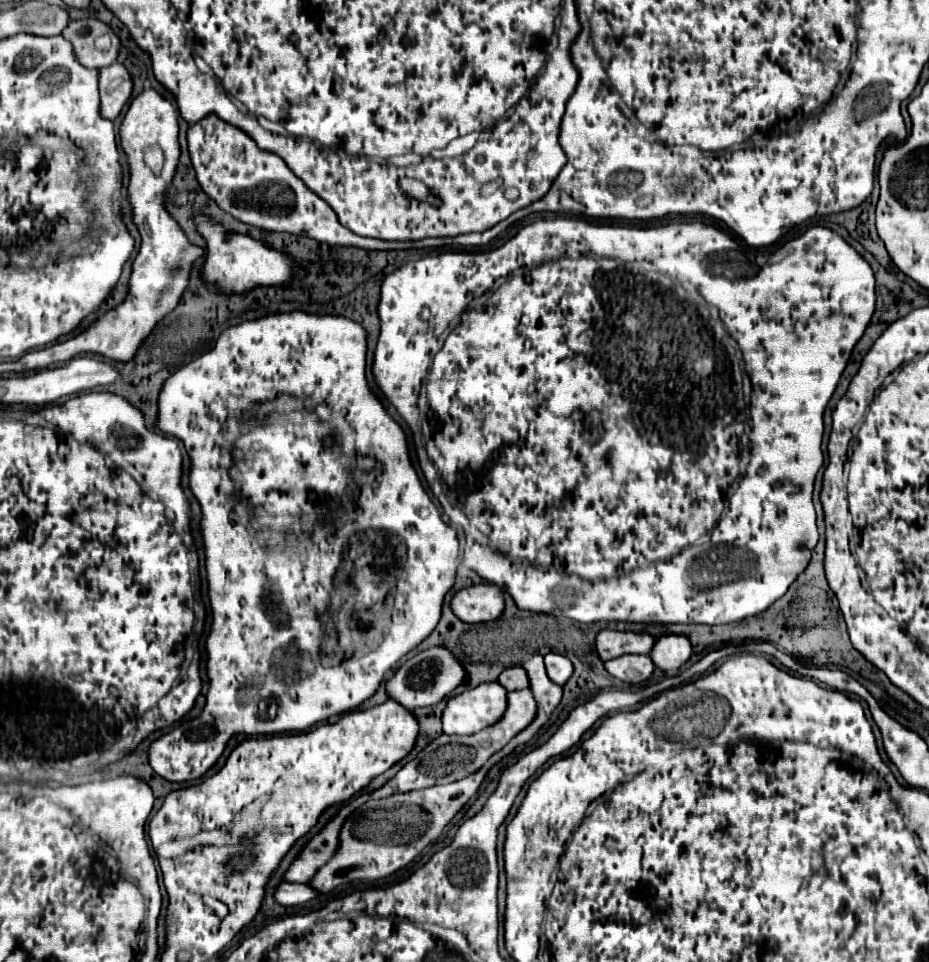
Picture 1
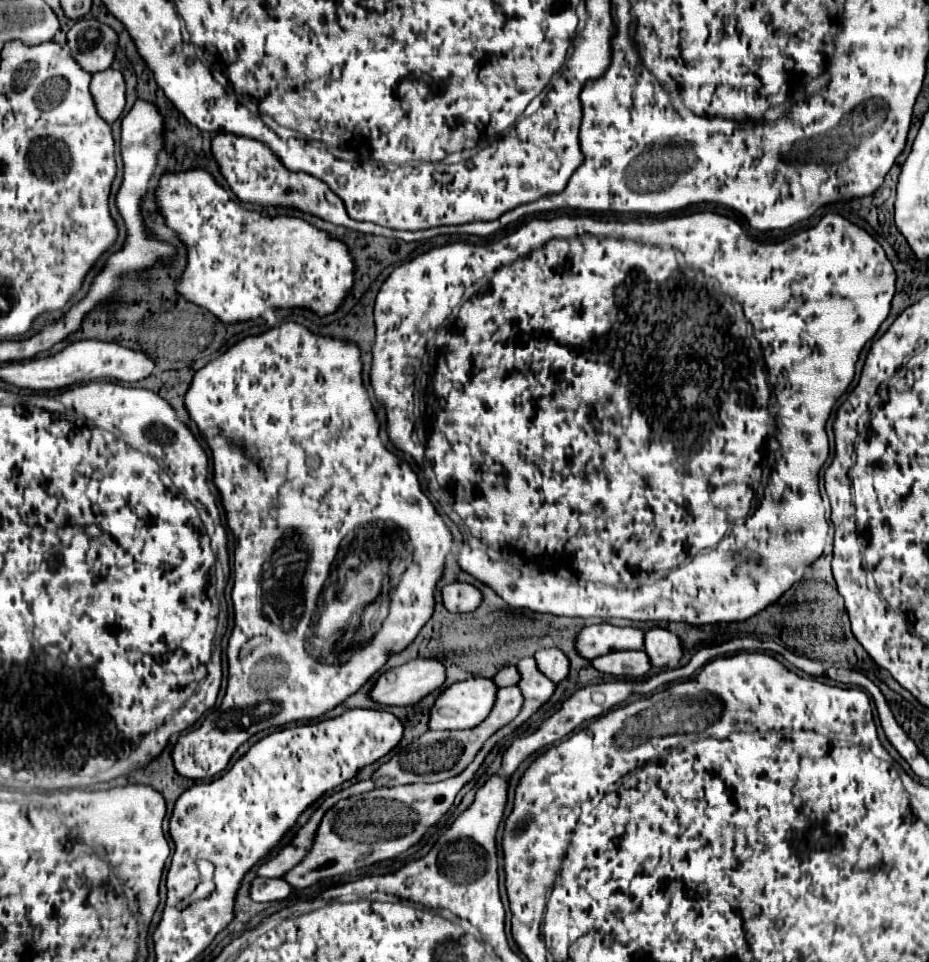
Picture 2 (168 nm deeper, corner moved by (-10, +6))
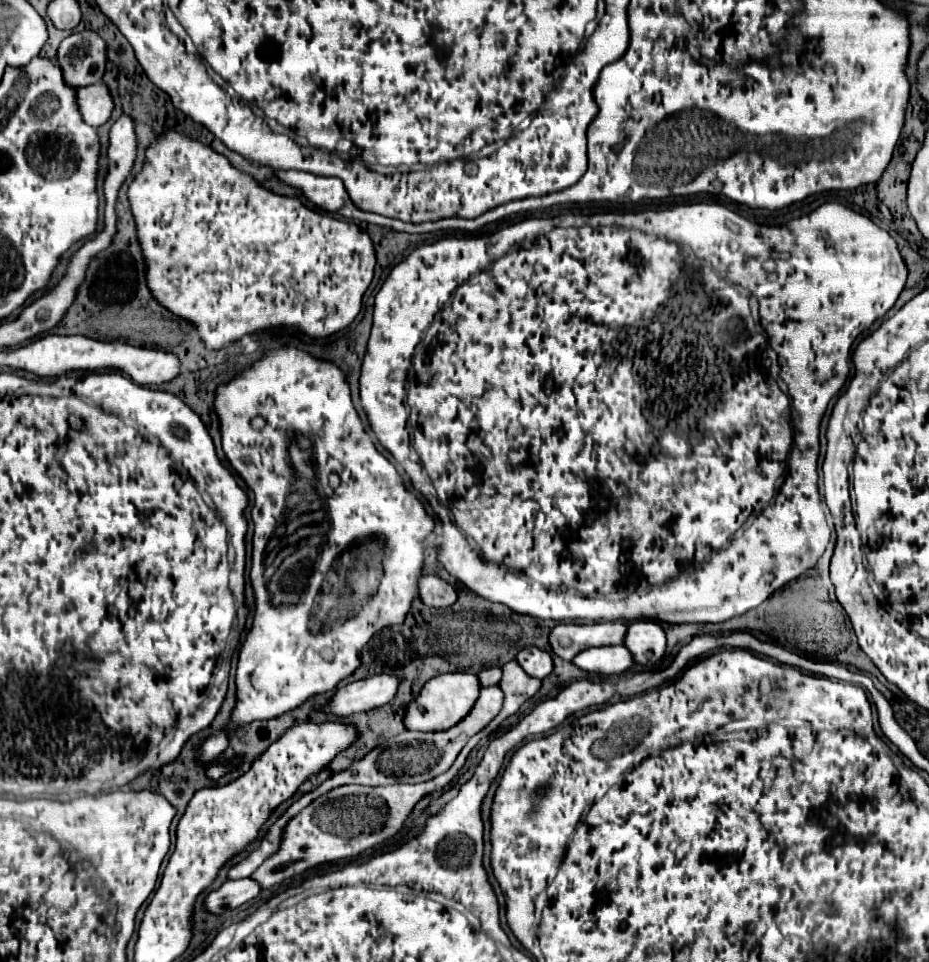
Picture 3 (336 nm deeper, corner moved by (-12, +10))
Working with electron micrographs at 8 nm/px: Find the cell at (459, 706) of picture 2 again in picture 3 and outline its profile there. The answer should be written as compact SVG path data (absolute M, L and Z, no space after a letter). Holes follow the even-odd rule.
M444 673L436 675L422 687L420 695L406 705L404 727L408 731L446 731L456 725L466 713L470 713L474 701L478 699L480 683L476 675L470 673Z

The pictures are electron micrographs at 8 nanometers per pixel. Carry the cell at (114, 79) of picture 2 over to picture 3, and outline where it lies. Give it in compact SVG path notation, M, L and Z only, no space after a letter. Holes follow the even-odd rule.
M104 83L80 87L78 89L78 105L80 105L82 121L86 121L86 125L90 125L90 127L104 125L114 107L112 97Z

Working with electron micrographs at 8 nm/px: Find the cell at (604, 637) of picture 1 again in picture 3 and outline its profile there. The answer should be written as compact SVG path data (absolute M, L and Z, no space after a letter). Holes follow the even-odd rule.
M618 621L610 623L560 623L550 629L548 641L552 651L564 659L572 661L576 653L584 647L600 647L600 645L622 645L626 633L626 625Z

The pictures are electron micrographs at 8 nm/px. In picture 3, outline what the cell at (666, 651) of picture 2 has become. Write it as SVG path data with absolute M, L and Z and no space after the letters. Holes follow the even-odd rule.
M648 619L632 621L626 629L626 641L622 641L630 653L634 653L634 661L640 665L656 663L666 649L666 635L662 627Z

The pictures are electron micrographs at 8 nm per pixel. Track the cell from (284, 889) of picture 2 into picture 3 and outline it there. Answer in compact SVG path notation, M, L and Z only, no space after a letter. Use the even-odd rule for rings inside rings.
M252 879L226 881L226 883L222 883L220 889L210 891L204 897L202 905L208 913L220 915L220 913L224 913L224 909L236 909L236 907L244 905L246 901L254 899L258 893L260 893L260 887Z

